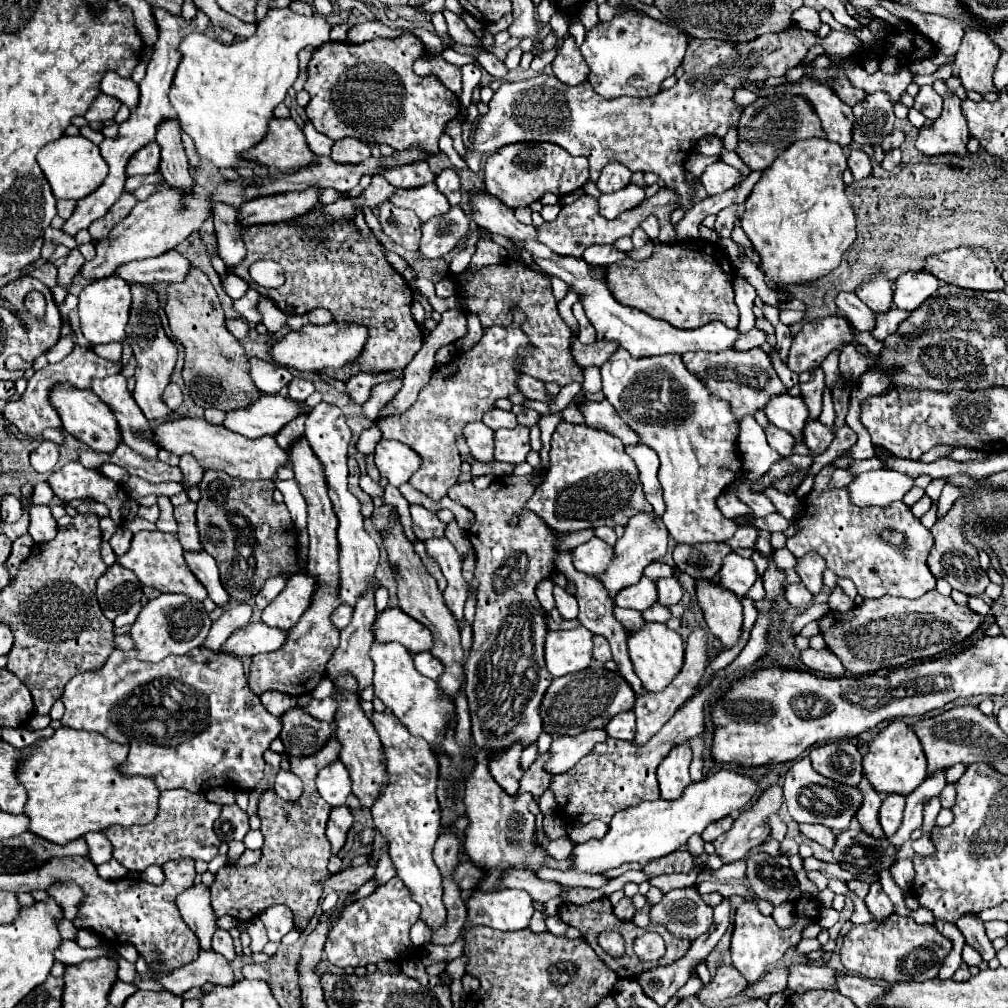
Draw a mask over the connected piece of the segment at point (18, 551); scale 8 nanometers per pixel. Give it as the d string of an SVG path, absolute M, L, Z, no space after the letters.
M29 533L23 535L23 537L19 537L17 541L13 541L11 557L9 557L9 561L5 563L7 569L11 569L11 571L9 571L9 573L11 573L11 579L15 579L15 573L17 573L17 569L19 569L19 565L23 563L23 559L31 553L31 547L33 547L33 539L29 537Z

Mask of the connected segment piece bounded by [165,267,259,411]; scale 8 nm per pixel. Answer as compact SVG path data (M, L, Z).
M191 267L181 283L169 283L165 313L173 337L185 347L185 395L201 407L215 407L221 411L241 409L259 399L259 389L247 373L247 355L241 343L225 329L225 315L217 293L207 275Z

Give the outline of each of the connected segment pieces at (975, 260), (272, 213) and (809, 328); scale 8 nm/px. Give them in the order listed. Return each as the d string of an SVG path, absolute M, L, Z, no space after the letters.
M951 249L925 259L925 271L937 279L975 291L1001 291L1005 281L997 275L985 249Z
M305 189L305 191L293 191L293 193L277 193L271 197L257 197L253 201L247 201L239 209L239 221L249 225L263 225L263 223L279 223L279 221L291 221L297 219L311 209L319 205L321 189Z
M839 315L805 323L803 329L793 337L787 365L795 373L813 371L835 347L851 341L853 337L849 333L849 323Z

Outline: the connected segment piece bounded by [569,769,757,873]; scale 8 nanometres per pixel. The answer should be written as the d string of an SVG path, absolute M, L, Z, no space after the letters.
M721 769L709 779L687 785L679 799L641 801L635 807L615 813L607 835L603 839L589 839L585 843L577 843L569 859L573 863L573 869L581 873L605 873L633 861L649 863L681 849L691 835L703 833L709 823L743 811L755 797L755 791L757 785L749 777L743 777L729 769Z

